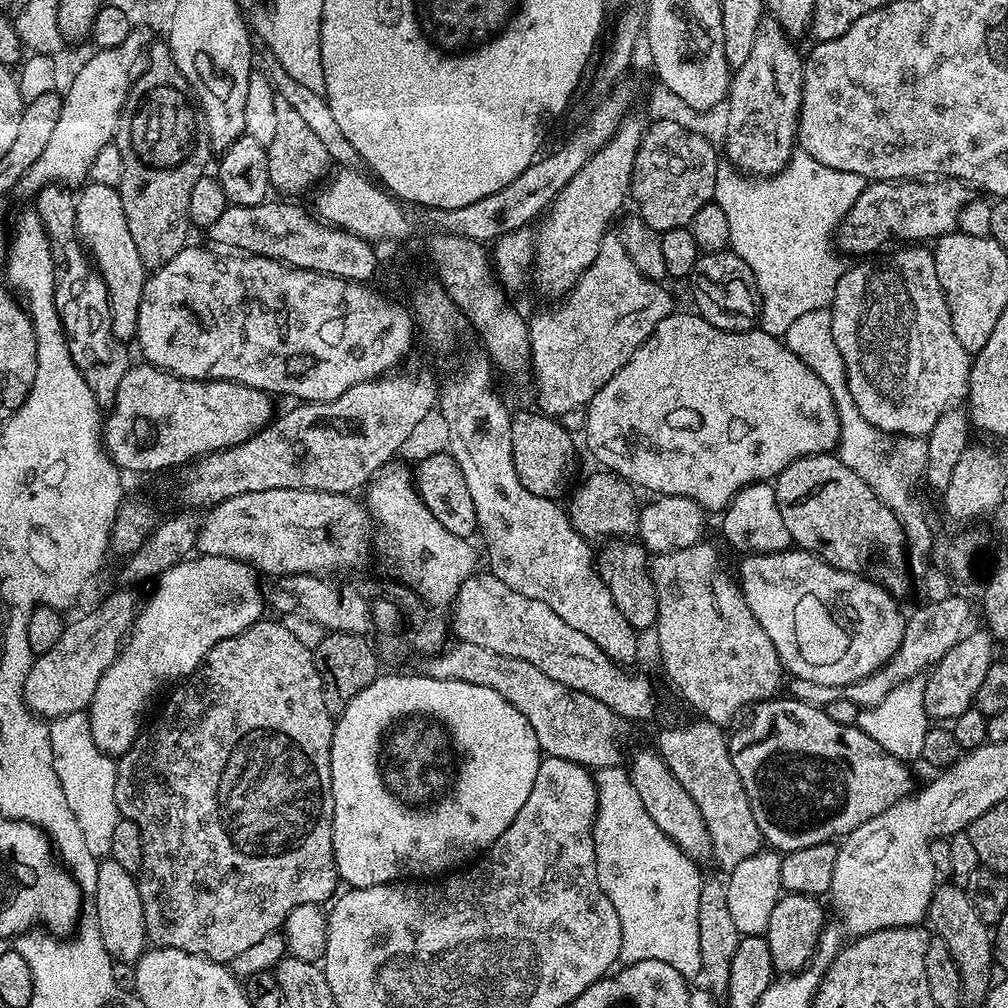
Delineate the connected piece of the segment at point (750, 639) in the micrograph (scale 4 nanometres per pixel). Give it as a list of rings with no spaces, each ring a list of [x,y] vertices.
[[[701,542],[673,552],[661,552],[651,561],[650,567],[654,590],[657,592],[657,618],[654,633],[656,632],[656,644],[660,647],[660,660],[664,663],[665,674],[672,679],[673,686],[680,691],[681,698],[696,711],[693,713],[699,714],[703,719],[715,724],[728,726],[728,723],[739,714],[740,708],[746,707],[745,709],[747,709],[749,706],[759,704],[761,700],[773,699],[779,693],[776,691],[779,690],[780,683],[784,684],[786,680],[784,664],[778,658],[778,650],[774,650],[774,642],[770,642],[766,630],[762,630],[762,626],[758,626],[758,618],[754,618],[754,614],[750,614],[750,606],[746,606],[746,598],[740,592],[739,583],[733,577],[731,580],[727,570],[720,565],[720,556],[716,553],[715,546]]]

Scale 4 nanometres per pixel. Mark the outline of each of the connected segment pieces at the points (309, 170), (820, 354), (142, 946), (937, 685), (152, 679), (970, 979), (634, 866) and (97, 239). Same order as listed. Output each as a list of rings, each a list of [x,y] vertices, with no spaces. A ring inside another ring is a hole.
[[[276,97],[274,110],[278,122],[276,123],[274,142],[270,142],[268,147],[270,182],[277,193],[285,192],[285,194],[280,194],[288,198],[296,198],[299,192],[306,191],[308,187],[311,189],[313,186],[319,185],[329,175],[330,159],[325,146],[322,146],[321,139],[314,134],[313,130],[310,130],[309,126],[306,126],[301,115],[286,102],[285,98]]]
[[[803,150],[793,151],[788,165],[781,172],[775,172],[772,176],[749,176],[728,162],[721,163],[716,175],[714,203],[722,206],[722,211],[725,212],[730,225],[731,251],[735,252],[738,258],[742,258],[742,262],[746,262],[746,266],[750,266],[750,270],[754,274],[754,282],[758,286],[758,294],[760,295],[759,323],[762,325],[763,331],[769,332],[771,336],[784,336],[787,348],[798,358],[801,358],[806,366],[810,366],[815,373],[818,370],[818,364],[845,364],[837,349],[837,342],[834,341],[832,311],[829,308],[836,293],[838,282],[843,278],[846,271],[846,264],[840,261],[842,259],[841,253],[834,250],[834,233],[843,224],[850,206],[854,206],[854,202],[858,202],[865,183],[864,179],[858,174],[850,174],[850,170],[830,170],[830,166],[822,166],[822,162],[814,162],[814,158],[810,158],[810,154],[806,154]]]
[[[110,858],[99,861],[98,884],[91,899],[96,903],[94,915],[96,925],[102,934],[102,946],[112,955],[117,965],[135,965],[136,960],[146,951],[146,926],[142,910],[142,894],[138,894],[136,876],[122,870],[118,862]]]
[[[969,631],[931,666],[927,673],[928,681],[922,684],[924,709],[929,718],[936,722],[953,722],[964,711],[975,705],[978,686],[985,678],[986,670],[990,670],[990,666],[994,663],[992,644],[994,645],[994,637],[991,632]]]
[[[203,554],[193,555],[159,576],[154,584],[156,589],[153,590],[152,597],[145,604],[143,601],[142,607],[137,611],[136,619],[120,646],[120,655],[114,658],[114,662],[110,662],[110,666],[102,674],[98,688],[94,690],[92,703],[86,709],[90,734],[101,753],[113,758],[123,756],[140,735],[140,715],[155,698],[160,684],[171,685],[183,680],[204,663],[206,654],[214,646],[218,646],[222,638],[242,634],[242,630],[254,626],[262,619],[266,612],[266,596],[263,591],[260,593],[256,576],[258,577],[257,569],[251,564],[245,564],[243,560]]]
[[[956,882],[937,883],[934,894],[930,898],[930,906],[926,917],[931,931],[946,942],[946,950],[956,963],[960,975],[960,999],[965,1005],[983,1005],[988,998],[988,989],[994,983],[994,961],[992,958],[992,928],[982,917],[978,910],[974,910],[974,902],[970,902],[967,891]]]
[[[630,776],[624,779],[624,784],[596,784],[596,821],[592,833],[596,869],[600,875],[598,886],[602,886],[622,922],[620,960],[624,964],[633,964],[654,958],[674,966],[674,970],[685,978],[699,977],[698,894],[702,883],[701,869],[651,820]]]
[[[88,182],[79,189],[76,196],[76,234],[106,282],[113,334],[119,340],[131,341],[138,326],[138,306],[142,302],[146,269],[142,258],[138,258],[138,246],[134,246],[130,226],[126,226],[122,198],[115,187]]]

